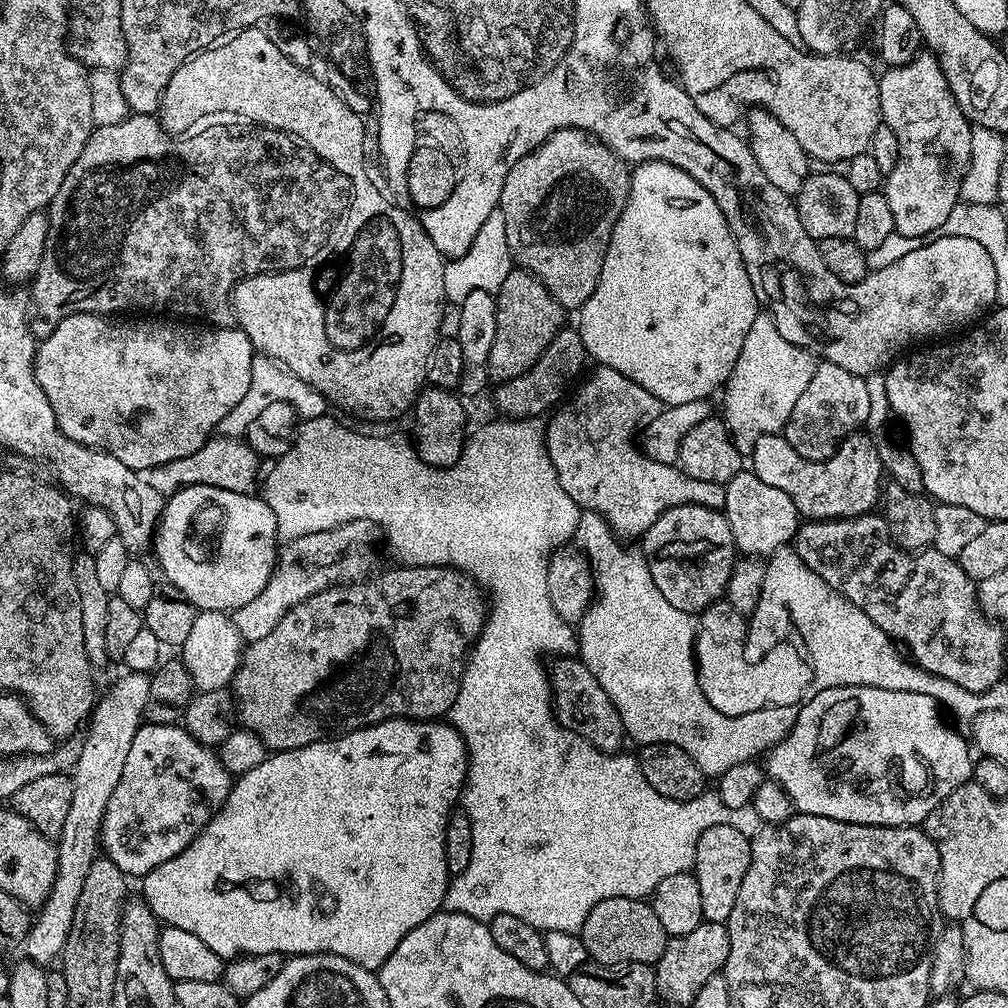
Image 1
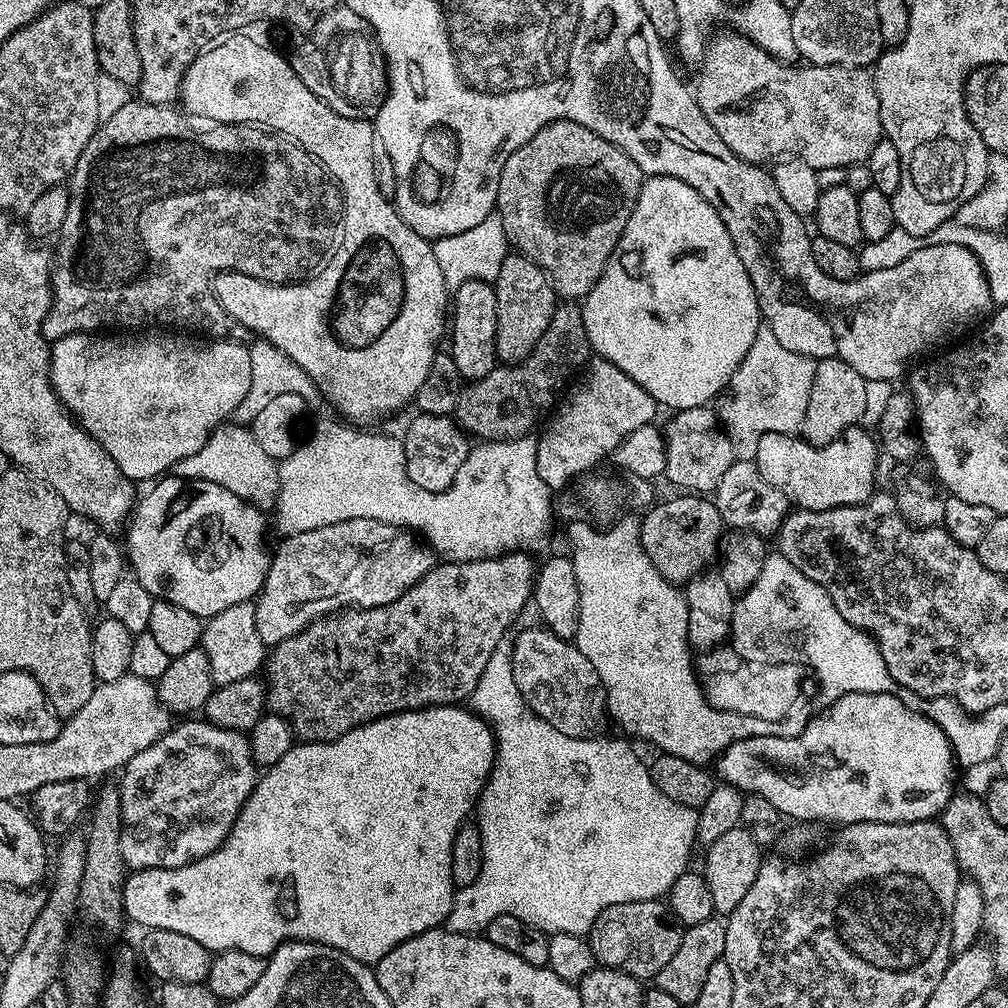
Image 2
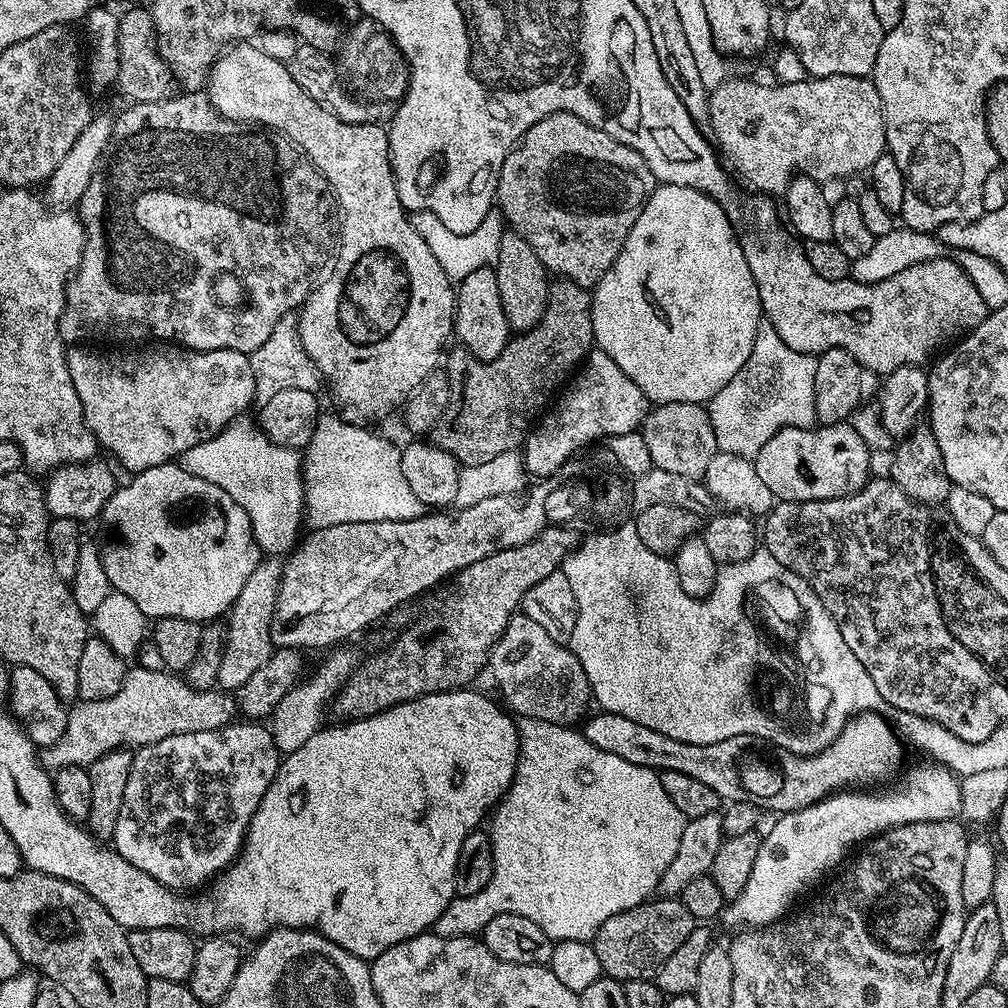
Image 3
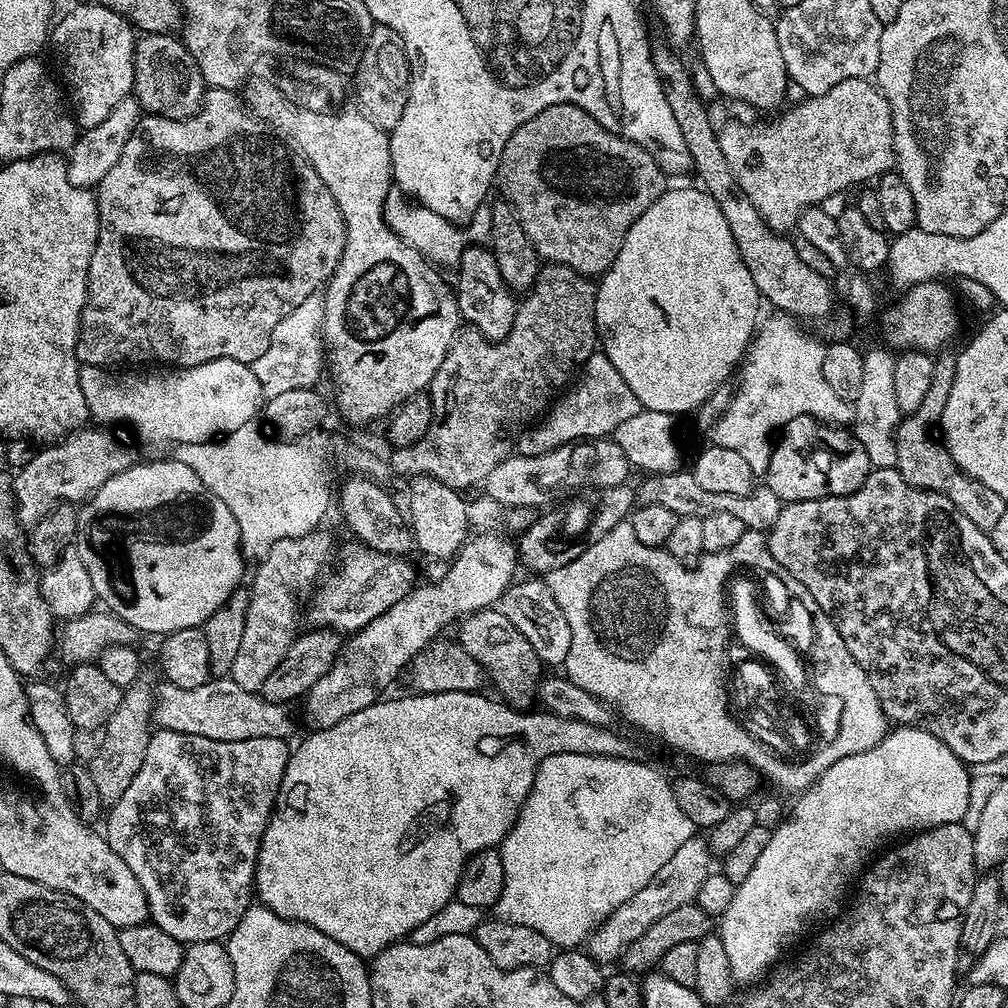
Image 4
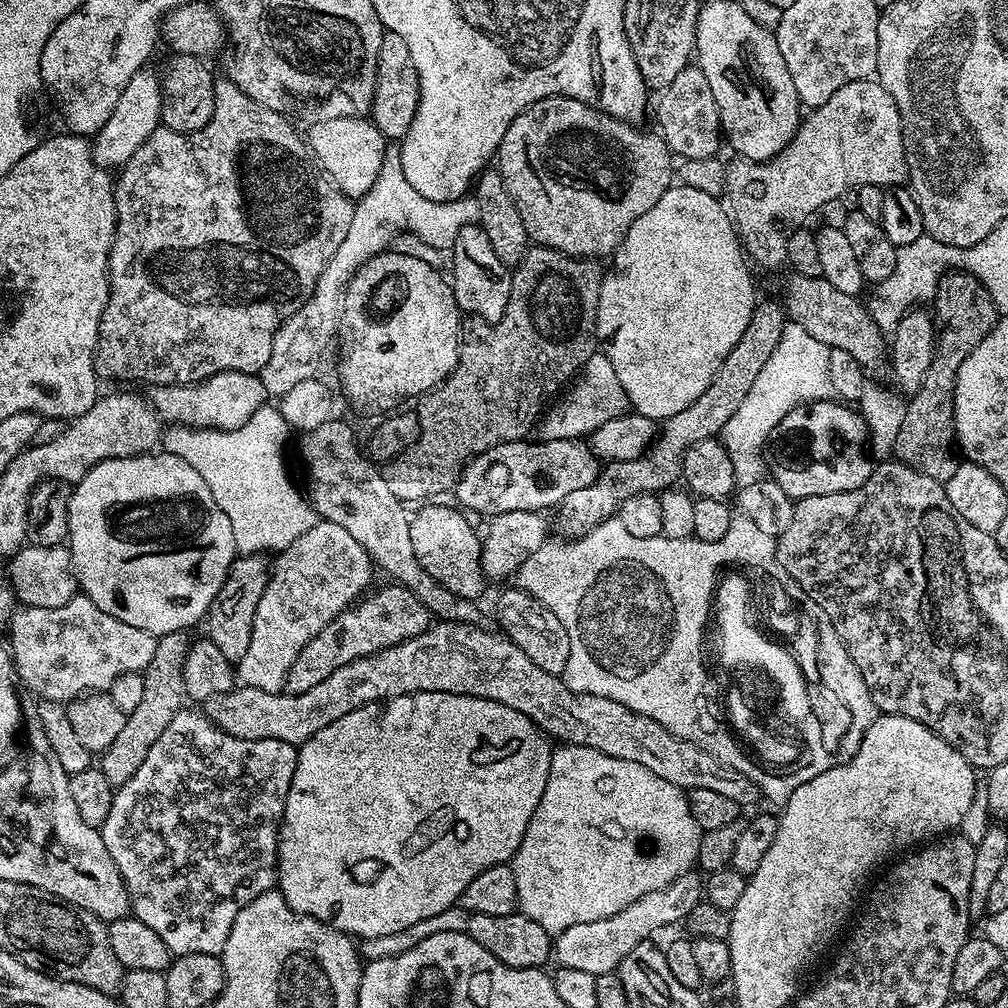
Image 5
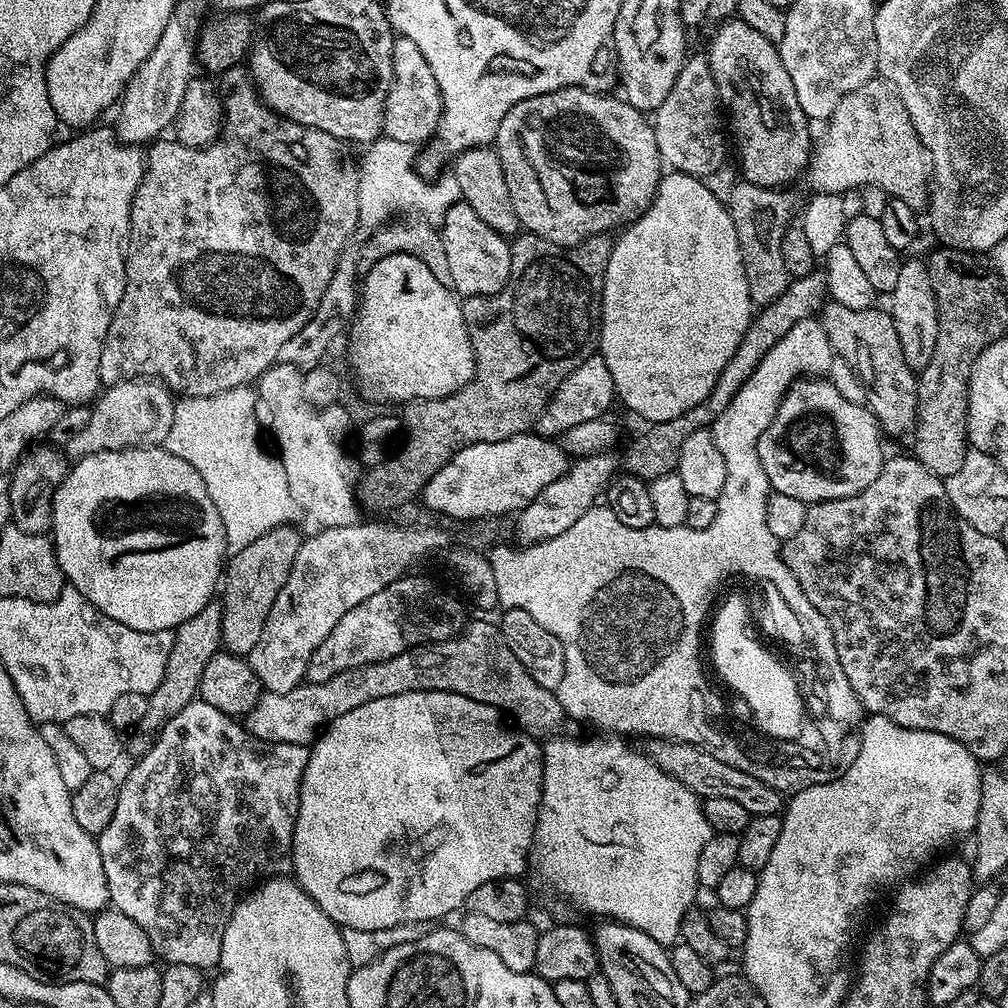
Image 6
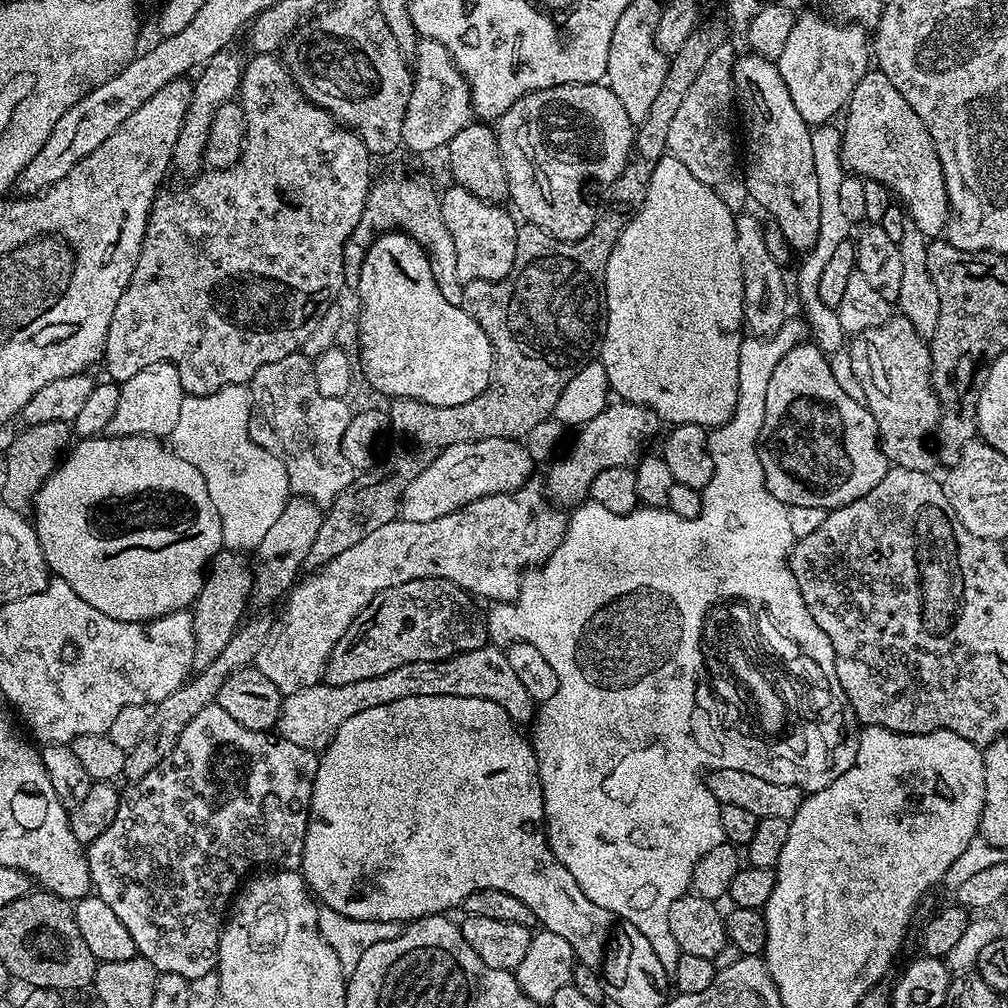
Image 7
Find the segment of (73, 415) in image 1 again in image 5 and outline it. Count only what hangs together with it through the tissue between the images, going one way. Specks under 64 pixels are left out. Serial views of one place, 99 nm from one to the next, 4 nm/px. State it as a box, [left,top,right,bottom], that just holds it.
[154,374,266,429]

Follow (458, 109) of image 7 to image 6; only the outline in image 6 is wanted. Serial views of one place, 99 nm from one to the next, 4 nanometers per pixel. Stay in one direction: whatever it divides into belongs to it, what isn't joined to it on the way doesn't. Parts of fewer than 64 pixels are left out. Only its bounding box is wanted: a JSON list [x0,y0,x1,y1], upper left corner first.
[383,35,444,145]

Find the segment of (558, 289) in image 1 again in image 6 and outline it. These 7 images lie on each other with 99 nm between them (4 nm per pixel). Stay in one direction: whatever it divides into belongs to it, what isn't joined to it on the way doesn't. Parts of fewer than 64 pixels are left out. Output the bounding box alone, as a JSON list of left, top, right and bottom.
[494,88,662,250]

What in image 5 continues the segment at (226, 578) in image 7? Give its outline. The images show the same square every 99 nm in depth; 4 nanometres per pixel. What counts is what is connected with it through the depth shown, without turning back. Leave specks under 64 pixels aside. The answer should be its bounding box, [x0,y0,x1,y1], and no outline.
[98,631,190,786]

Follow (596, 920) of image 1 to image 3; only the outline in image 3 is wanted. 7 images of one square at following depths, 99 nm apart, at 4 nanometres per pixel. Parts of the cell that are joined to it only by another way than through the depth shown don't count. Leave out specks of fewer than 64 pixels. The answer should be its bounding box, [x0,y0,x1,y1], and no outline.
[590,898,698,982]

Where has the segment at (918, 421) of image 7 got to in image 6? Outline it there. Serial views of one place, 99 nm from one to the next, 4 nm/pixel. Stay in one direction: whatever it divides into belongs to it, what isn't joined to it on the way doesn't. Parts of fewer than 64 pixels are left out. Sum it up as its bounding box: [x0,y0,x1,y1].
[818,302,918,437]

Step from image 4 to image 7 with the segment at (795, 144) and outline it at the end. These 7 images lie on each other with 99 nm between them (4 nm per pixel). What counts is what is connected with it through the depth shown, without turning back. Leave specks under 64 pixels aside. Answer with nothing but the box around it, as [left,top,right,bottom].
[736,70,950,336]

